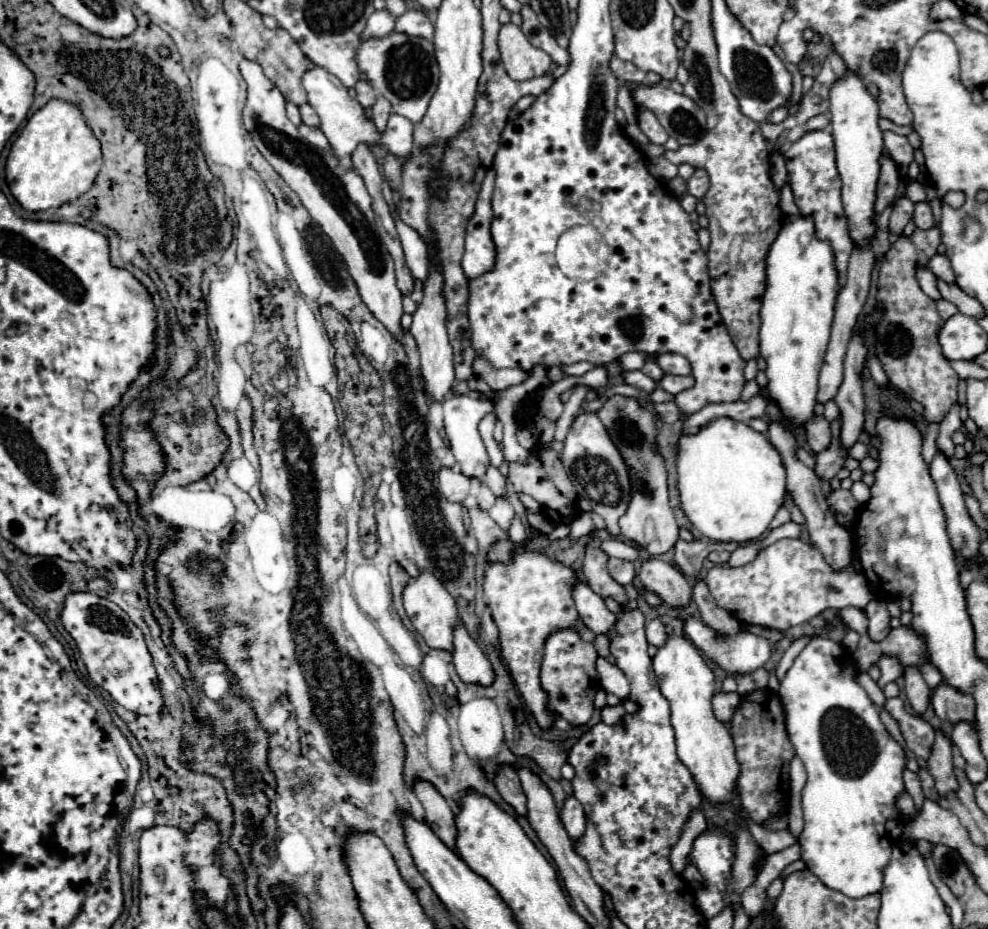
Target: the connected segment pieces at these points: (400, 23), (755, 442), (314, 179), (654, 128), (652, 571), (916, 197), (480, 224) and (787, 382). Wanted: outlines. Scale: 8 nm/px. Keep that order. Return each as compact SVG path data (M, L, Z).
M408 9L402 17L398 17L394 29L400 33L406 33L406 35L418 35L424 39L432 39L432 35L434 35L432 19L426 13L414 11L414 9Z
M716 419L696 435L682 435L678 441L678 489L682 511L692 525L712 541L748 541L760 537L786 493L786 469L774 445L758 431L732 419Z
M252 61L240 63L240 73L248 83L248 101L244 107L244 125L254 139L254 145L264 155L264 159L282 175L288 187L300 197L302 205L308 209L312 219L318 221L322 231L332 239L336 251L348 265L352 279L358 285L360 297L372 315L384 323L384 327L402 343L404 331L400 325L402 317L402 293L396 287L394 261L390 253L382 247L376 231L372 199L364 187L360 175L356 175L348 165L344 165L330 151L308 145L300 135L296 125L286 117L286 99L274 87L274 83L264 75L262 67Z
M642 107L638 109L638 127L642 129L642 133L656 145L664 145L668 141L668 133L662 129L662 125L658 123L658 119L654 117L652 111L642 111Z
M648 559L642 563L638 577L642 585L648 591L654 591L670 609L682 609L690 603L692 587L674 565L660 559Z
M912 181L912 183L906 187L906 195L908 195L910 201L914 201L914 203L918 203L918 201L926 201L924 185L920 185L918 181Z
M490 169L484 177L482 191L478 195L476 211L466 227L466 251L462 257L462 269L468 279L476 279L494 267L496 247L490 235L490 223L494 219L490 205L492 191L494 191L494 171Z
M788 217L776 241L772 243L766 259L766 293L762 299L762 327L760 327L760 355L766 359L766 377L770 399L780 407L784 419L796 427L804 427L806 419L814 415L818 373L830 339L830 327L834 319L834 305L838 293L838 273L834 267L834 253L828 241L820 241L814 233L812 217Z

